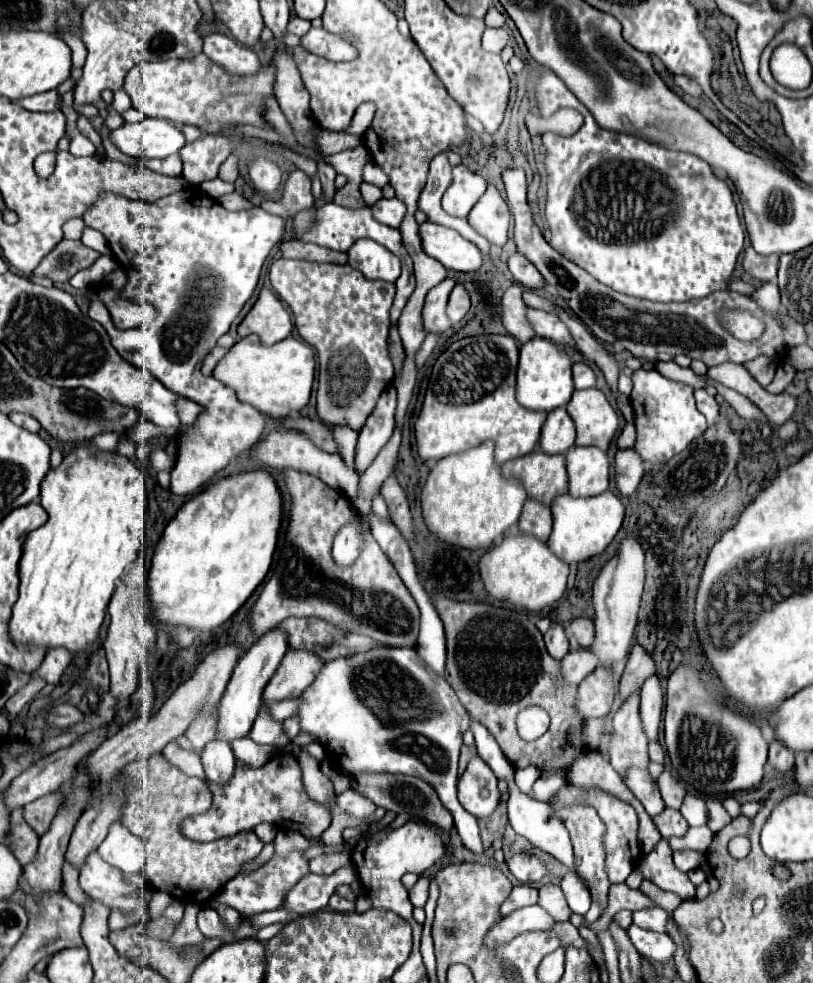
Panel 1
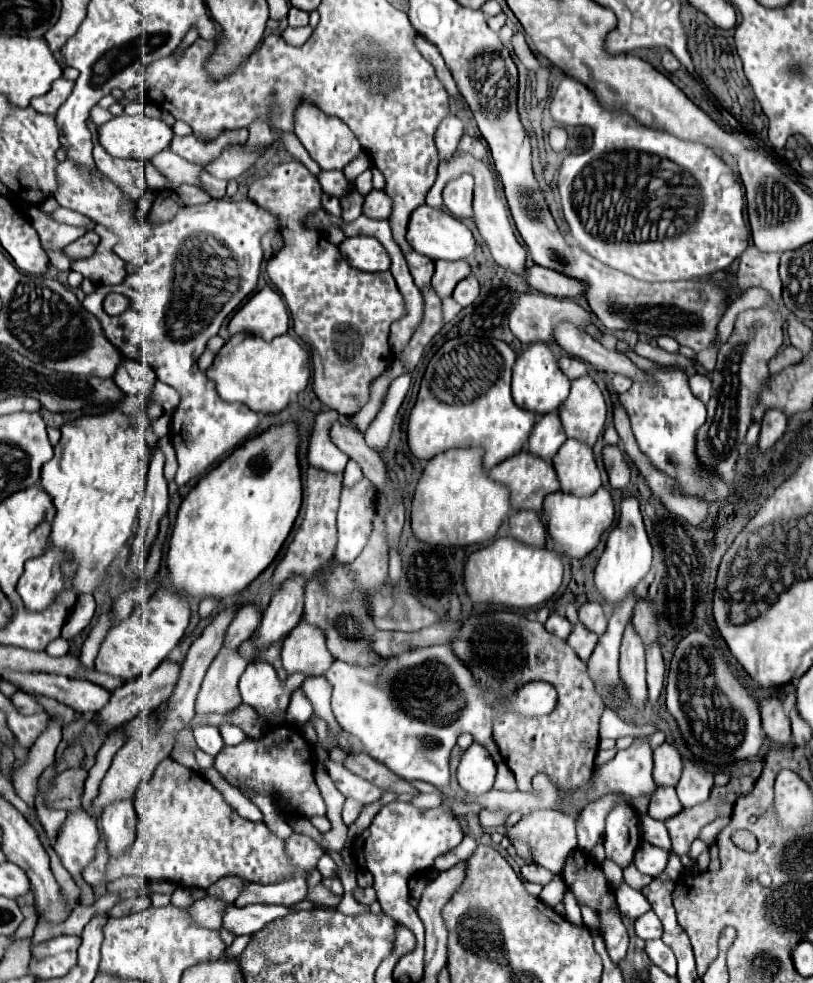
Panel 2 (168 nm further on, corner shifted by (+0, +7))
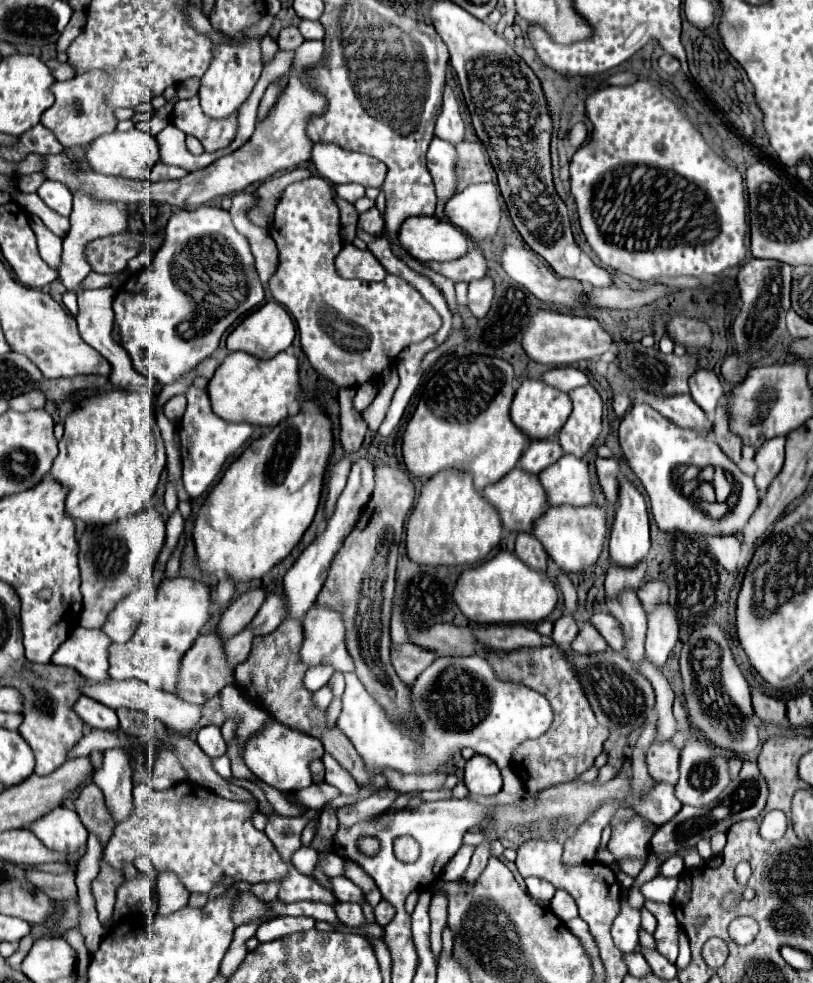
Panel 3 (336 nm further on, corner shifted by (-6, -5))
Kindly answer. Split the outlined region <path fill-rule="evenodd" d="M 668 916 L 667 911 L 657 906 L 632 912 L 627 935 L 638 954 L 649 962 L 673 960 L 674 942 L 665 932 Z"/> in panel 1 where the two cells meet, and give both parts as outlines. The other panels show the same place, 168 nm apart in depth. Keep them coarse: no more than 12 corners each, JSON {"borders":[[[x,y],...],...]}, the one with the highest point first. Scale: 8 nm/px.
{"borders":[[[660,907],[632,912],[632,924],[665,933],[669,914]],[[630,924],[627,935],[649,962],[673,960],[675,946],[666,932]]]}

